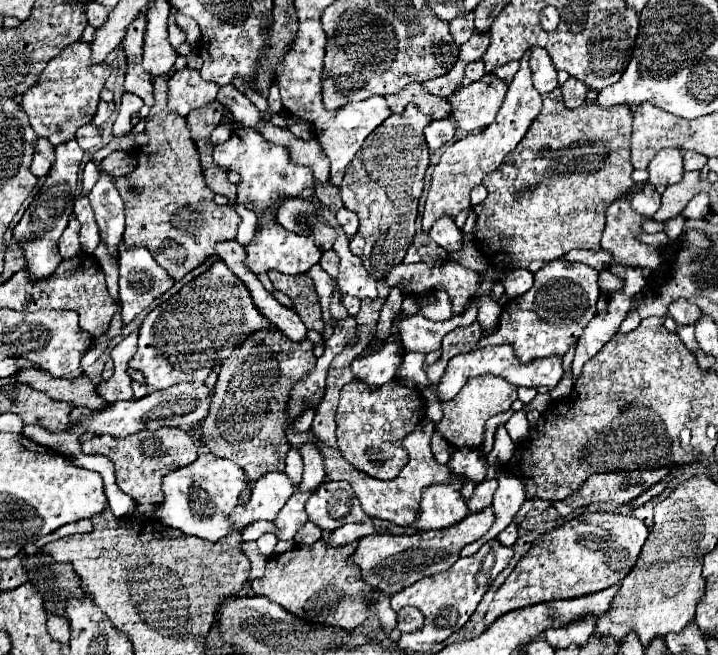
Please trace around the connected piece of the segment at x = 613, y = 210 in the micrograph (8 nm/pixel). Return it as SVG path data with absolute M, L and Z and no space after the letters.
M630 194L616 200L606 212L606 230L602 236L602 248L612 252L612 264L624 264L634 268L656 268L660 264L658 250L640 244L634 236L642 230L642 220L638 212L630 206Z

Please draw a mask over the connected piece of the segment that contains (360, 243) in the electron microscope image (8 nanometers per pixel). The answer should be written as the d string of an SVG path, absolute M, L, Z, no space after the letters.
M410 102L400 118L398 114L392 114L388 124L380 124L346 166L340 194L344 206L360 218L360 228L350 242L350 250L376 280L388 276L388 272L404 260L406 250L412 244L424 172L430 164L430 150L424 140L424 128L430 122L432 118L418 112L418 106Z

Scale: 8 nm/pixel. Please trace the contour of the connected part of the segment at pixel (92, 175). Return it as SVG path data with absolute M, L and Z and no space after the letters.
M88 162L84 168L84 178L82 178L84 190L92 190L92 184L96 184L96 182L98 182L98 168L94 162Z

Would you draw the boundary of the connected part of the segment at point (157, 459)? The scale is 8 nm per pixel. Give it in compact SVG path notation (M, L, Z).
M160 428L160 430L140 430L122 440L114 440L112 436L92 436L82 442L82 450L86 454L104 454L116 466L116 482L122 492L126 492L136 502L136 516L152 516L156 504L162 504L162 478L174 468L182 468L192 464L198 458L198 448L194 446L188 432L180 428Z

